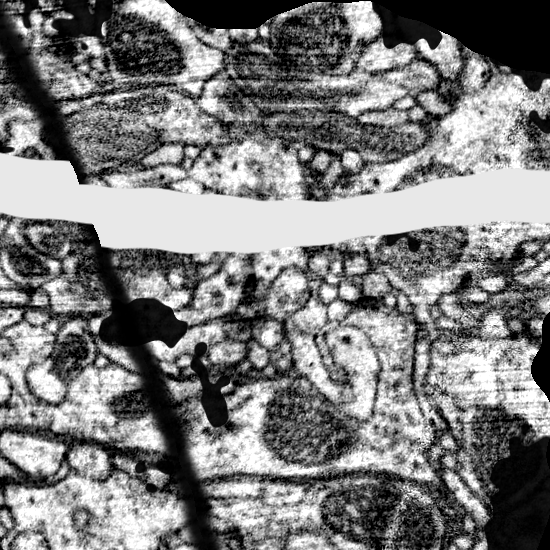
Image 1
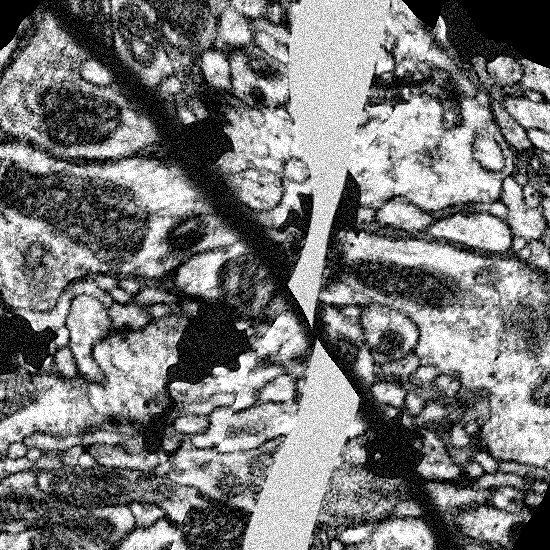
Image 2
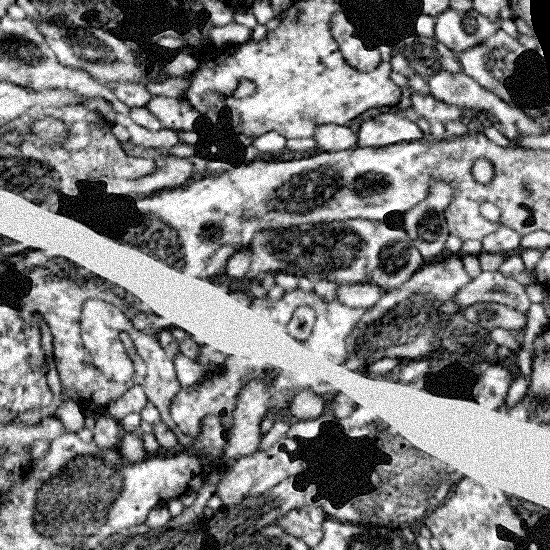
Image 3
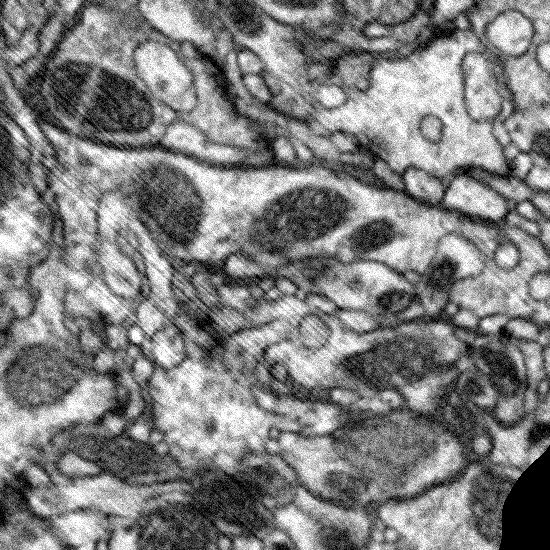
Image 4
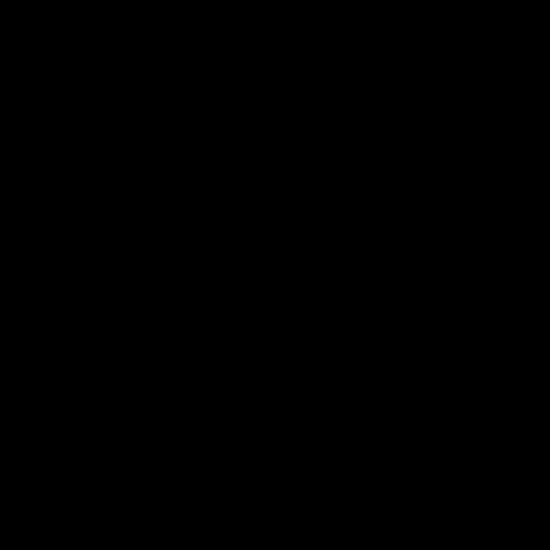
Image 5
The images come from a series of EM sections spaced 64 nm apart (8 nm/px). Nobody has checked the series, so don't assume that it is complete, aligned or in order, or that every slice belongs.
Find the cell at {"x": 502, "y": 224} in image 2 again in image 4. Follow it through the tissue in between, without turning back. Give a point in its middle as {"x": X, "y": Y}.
{"x": 465, "y": 196}

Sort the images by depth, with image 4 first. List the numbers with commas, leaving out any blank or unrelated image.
4, 1, 3, 2

